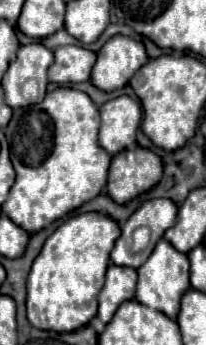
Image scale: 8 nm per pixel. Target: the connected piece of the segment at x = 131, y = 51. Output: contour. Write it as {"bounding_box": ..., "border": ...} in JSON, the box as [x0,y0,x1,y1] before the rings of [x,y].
{"bounding_box":[91,36,149,92],"border":[[[113,36],[99,52],[91,70],[91,84],[103,92],[123,88],[129,78],[149,60],[141,42],[129,36]]]}

